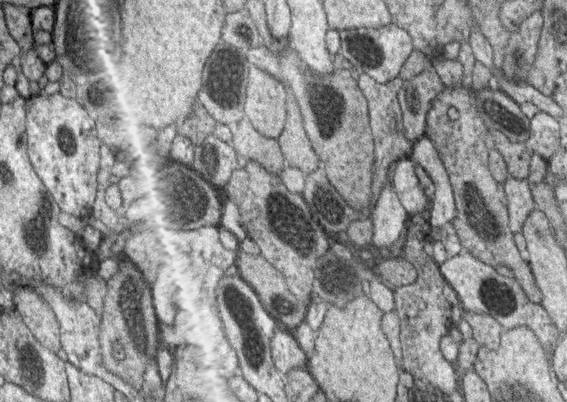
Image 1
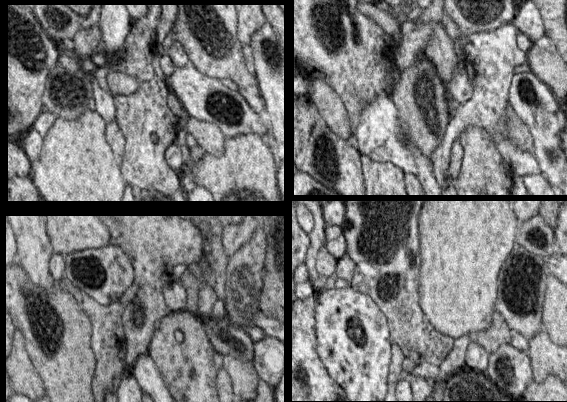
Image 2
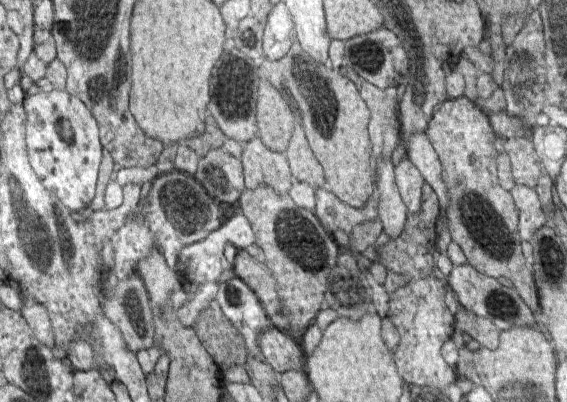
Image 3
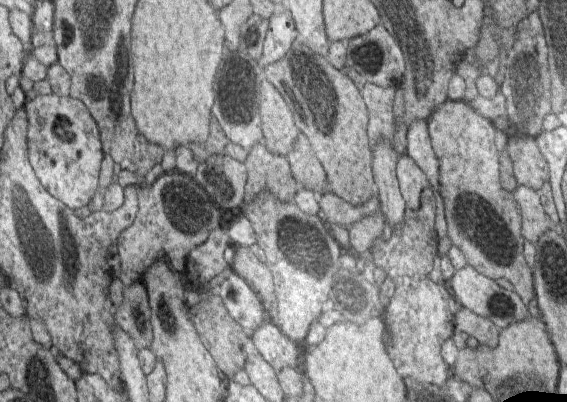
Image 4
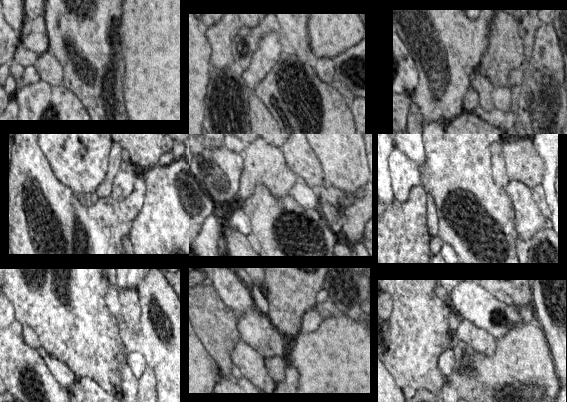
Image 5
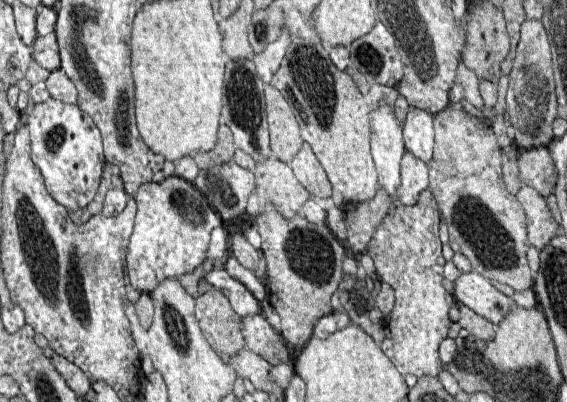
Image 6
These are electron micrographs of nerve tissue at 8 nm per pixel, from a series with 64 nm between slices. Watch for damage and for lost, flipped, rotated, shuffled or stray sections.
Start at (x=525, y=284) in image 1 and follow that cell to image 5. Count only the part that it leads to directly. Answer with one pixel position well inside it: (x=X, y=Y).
(x=477, y=217)

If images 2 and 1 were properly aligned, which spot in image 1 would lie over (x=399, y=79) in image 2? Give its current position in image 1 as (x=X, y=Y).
(x=107, y=293)

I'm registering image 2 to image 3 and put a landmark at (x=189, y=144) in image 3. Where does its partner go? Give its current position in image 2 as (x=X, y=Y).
(x=480, y=343)

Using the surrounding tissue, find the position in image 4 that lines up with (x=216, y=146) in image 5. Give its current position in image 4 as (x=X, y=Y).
(x=222, y=158)

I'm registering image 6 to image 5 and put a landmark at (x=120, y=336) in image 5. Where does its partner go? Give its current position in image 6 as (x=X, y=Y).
(x=130, y=336)

